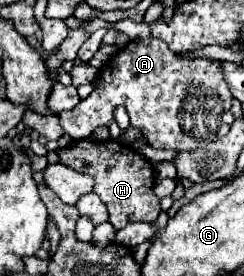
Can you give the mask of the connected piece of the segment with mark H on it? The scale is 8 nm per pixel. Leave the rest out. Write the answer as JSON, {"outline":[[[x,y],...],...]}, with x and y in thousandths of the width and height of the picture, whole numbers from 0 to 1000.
{"outline":[[[320,511],[303,540],[246,540],[246,591],[385,641],[385,699],[451,764],[451,808],[467,830],[508,830],[533,808],[631,808],[656,779],[656,721],[631,707],[631,612],[541,533],[484,511]]]}

